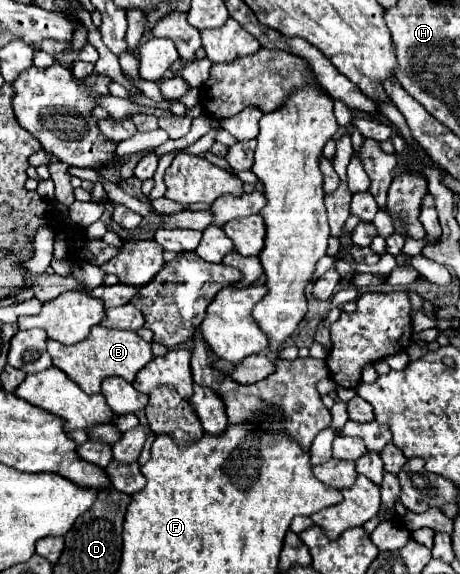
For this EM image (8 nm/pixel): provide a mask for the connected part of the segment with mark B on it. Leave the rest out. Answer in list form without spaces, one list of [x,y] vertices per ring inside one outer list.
[[[101,324],[91,328],[87,340],[81,340],[73,346],[65,346],[61,342],[49,340],[47,342],[47,352],[53,358],[53,366],[61,368],[87,394],[99,394],[101,392],[101,382],[107,376],[121,376],[127,382],[133,382],[137,372],[141,368],[145,368],[145,364],[153,358],[151,344],[145,342],[143,338],[139,338],[133,330],[111,330],[111,328],[101,326]]]

